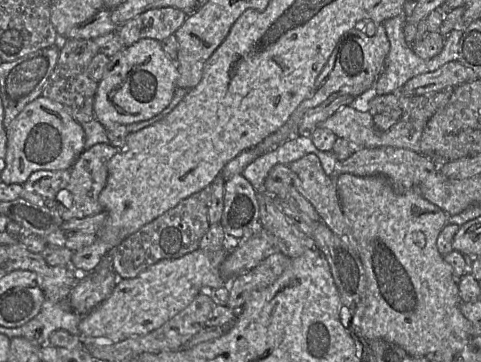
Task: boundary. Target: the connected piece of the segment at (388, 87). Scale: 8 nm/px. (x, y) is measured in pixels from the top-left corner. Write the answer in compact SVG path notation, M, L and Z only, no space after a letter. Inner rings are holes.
M404 12L383 22L390 42L390 50L386 57L382 72L380 73L373 87L373 92L371 93L372 95L383 95L399 92L399 90L411 78L419 74L435 71L446 63L458 60L459 58L459 42L463 34L463 30L460 29L460 25L444 37L444 46L438 55L432 59L424 60L417 56L411 50L409 44L407 44L405 41L403 30L406 23L406 14Z

